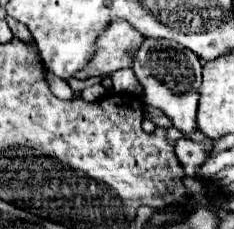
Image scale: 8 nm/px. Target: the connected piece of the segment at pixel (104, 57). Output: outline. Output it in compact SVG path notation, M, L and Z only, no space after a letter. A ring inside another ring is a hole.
M112 19L112 23L108 23L104 33L96 39L96 51L92 59L74 77L76 79L104 77L118 69L130 67L132 57L128 53L134 49L134 45L140 45L142 41L144 35L140 35L124 19Z

